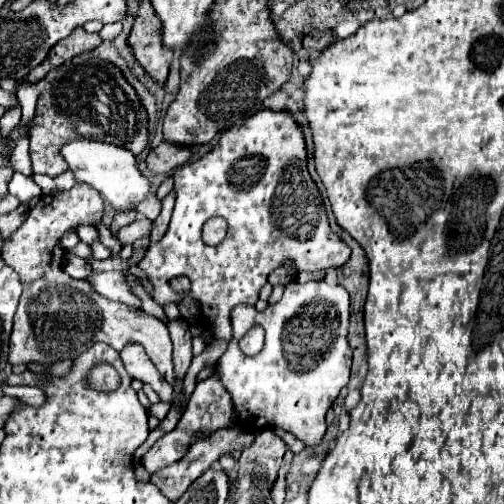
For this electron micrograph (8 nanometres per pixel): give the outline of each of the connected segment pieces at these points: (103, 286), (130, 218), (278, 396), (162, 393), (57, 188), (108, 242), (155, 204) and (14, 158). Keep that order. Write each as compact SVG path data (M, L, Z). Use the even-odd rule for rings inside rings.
M92 272L90 276L86 276L86 280L88 284L92 284L92 288L96 288L96 292L110 300L140 306L140 300L130 292L130 284L124 280L122 272Z
M132 210L132 212L116 212L116 216L114 216L114 220L112 220L110 230L112 230L112 232L116 232L118 228L132 224L132 222L134 222L134 218L136 218L136 210Z
M324 280L298 284L292 282L286 286L284 296L278 304L268 306L264 312L256 312L254 324L260 324L266 330L266 342L262 352L256 356L244 356L238 348L242 330L236 330L228 350L218 360L218 376L222 386L232 396L232 406L240 422L252 420L256 428L282 428L302 440L306 446L318 446L326 432L326 412L338 398L340 390L348 384L352 350L348 346L348 318L350 318L350 300L348 292L342 286L330 286Z
M128 344L120 352L120 358L124 362L126 372L132 378L142 380L144 384L150 384L154 388L154 392L158 392L158 396L162 398L162 402L168 402L172 398L172 386L166 380L162 380L160 372L150 362L150 358L146 356L146 352L144 352L144 348L140 344Z
M66 170L64 174L56 176L56 178L50 178L50 176L44 176L44 174L34 174L32 178L44 190L44 194L60 194L60 192L64 192L64 190L68 190L76 184L70 170Z
M100 222L100 224L94 224L94 228L100 230L100 242L102 242L106 248L112 250L112 256L118 256L120 250L122 250L122 244L114 238L114 234L112 234L102 222Z
M148 196L148 200L142 200L136 206L138 212L142 212L148 220L156 220L156 216L160 214L160 200L156 196Z
M23 133L10 156L10 166L14 172L20 172L24 176L32 176L32 164L30 164L29 137Z

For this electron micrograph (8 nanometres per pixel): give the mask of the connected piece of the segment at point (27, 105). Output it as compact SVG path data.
M28 84L22 86L18 90L18 100L20 100L20 108L22 108L22 120L20 120L20 128L25 129L34 116L34 108L36 108L36 100L38 100L38 88L36 84Z

